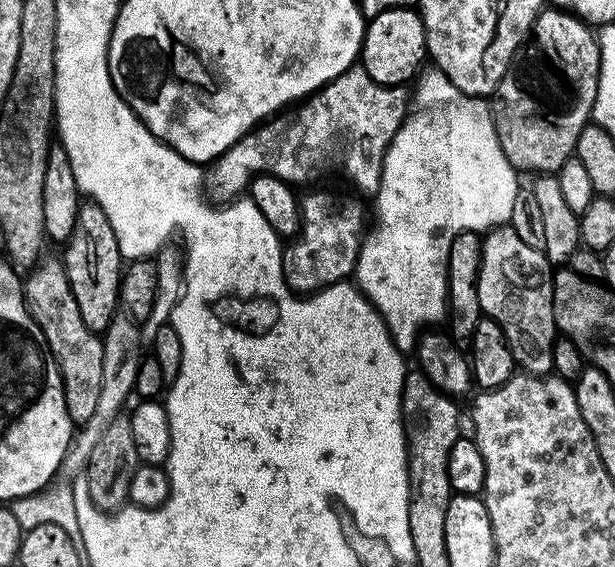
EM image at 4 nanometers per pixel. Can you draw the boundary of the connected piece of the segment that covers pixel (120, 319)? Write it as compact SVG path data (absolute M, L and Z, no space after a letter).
M117 314L111 319L110 325L103 334L101 393L100 397L97 398L94 414L74 435L73 443L67 449L66 456L63 459L61 470L63 474L69 475L69 478L80 475L86 469L93 447L97 446L98 439L101 438L113 418L120 415L121 406L127 396L130 397L134 391L137 366L141 359L141 352L138 352L139 332L136 327L138 328L138 325L133 318L125 314Z

